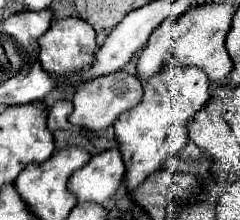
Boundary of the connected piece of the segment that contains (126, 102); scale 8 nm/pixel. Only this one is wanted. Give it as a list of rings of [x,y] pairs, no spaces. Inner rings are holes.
[[[118,70],[116,74],[108,74],[108,76],[100,76],[94,80],[84,82],[84,86],[80,86],[72,98],[74,102],[74,112],[68,116],[68,122],[72,122],[74,126],[80,126],[88,132],[96,132],[100,134],[102,130],[110,128],[116,118],[120,118],[120,114],[124,114],[126,110],[134,108],[142,98],[142,84],[136,76],[126,74],[122,70]]]

